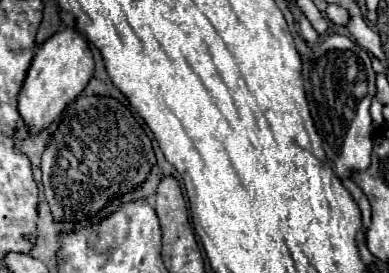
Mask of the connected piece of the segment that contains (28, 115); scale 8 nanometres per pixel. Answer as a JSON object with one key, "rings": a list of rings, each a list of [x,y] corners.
{"rings":[[[66,28],[48,38],[38,50],[18,94],[18,112],[28,134],[38,134],[60,118],[64,108],[86,88],[94,70],[94,58],[88,42],[74,28]]]}

